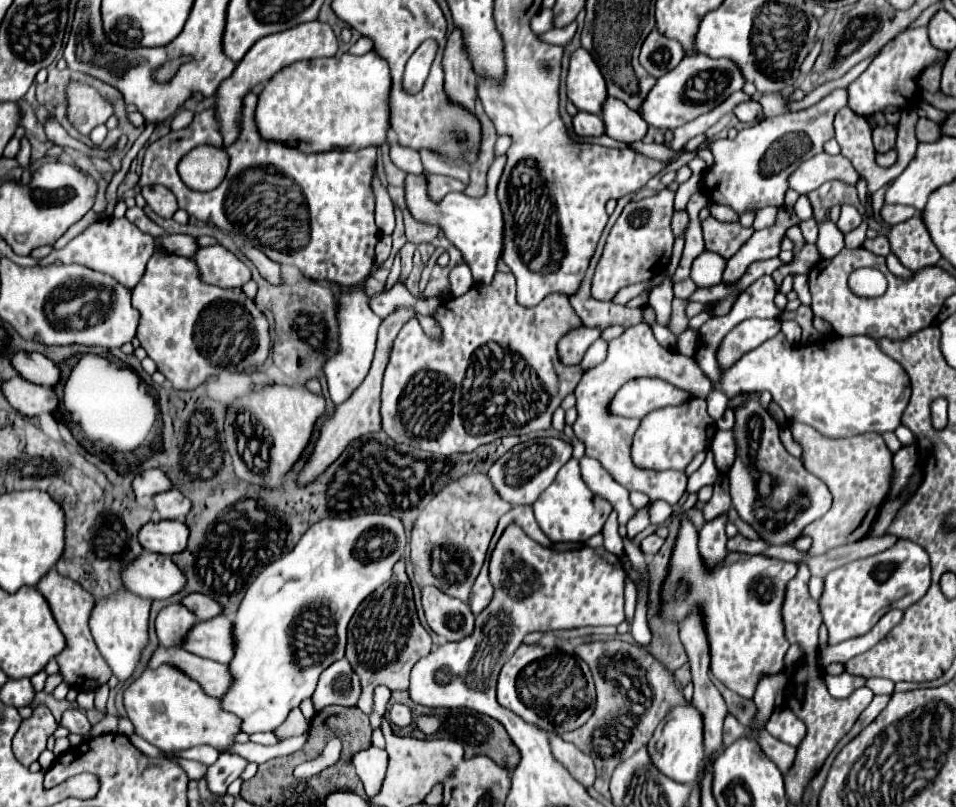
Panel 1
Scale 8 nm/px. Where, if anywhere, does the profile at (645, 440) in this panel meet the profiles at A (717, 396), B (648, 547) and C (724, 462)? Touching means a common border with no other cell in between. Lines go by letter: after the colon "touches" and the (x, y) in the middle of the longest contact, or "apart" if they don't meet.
A: touches (708, 412)
B: apart
C: touches (712, 438)

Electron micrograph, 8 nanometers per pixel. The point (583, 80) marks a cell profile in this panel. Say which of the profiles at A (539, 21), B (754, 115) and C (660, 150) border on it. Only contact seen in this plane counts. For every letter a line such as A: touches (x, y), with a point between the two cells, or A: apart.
A: apart
B: apart
C: apart

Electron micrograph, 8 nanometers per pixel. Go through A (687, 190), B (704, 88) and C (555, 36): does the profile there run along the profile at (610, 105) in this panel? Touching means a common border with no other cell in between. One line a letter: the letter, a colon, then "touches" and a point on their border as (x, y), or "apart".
A: apart
B: touches (644, 119)
C: apart

